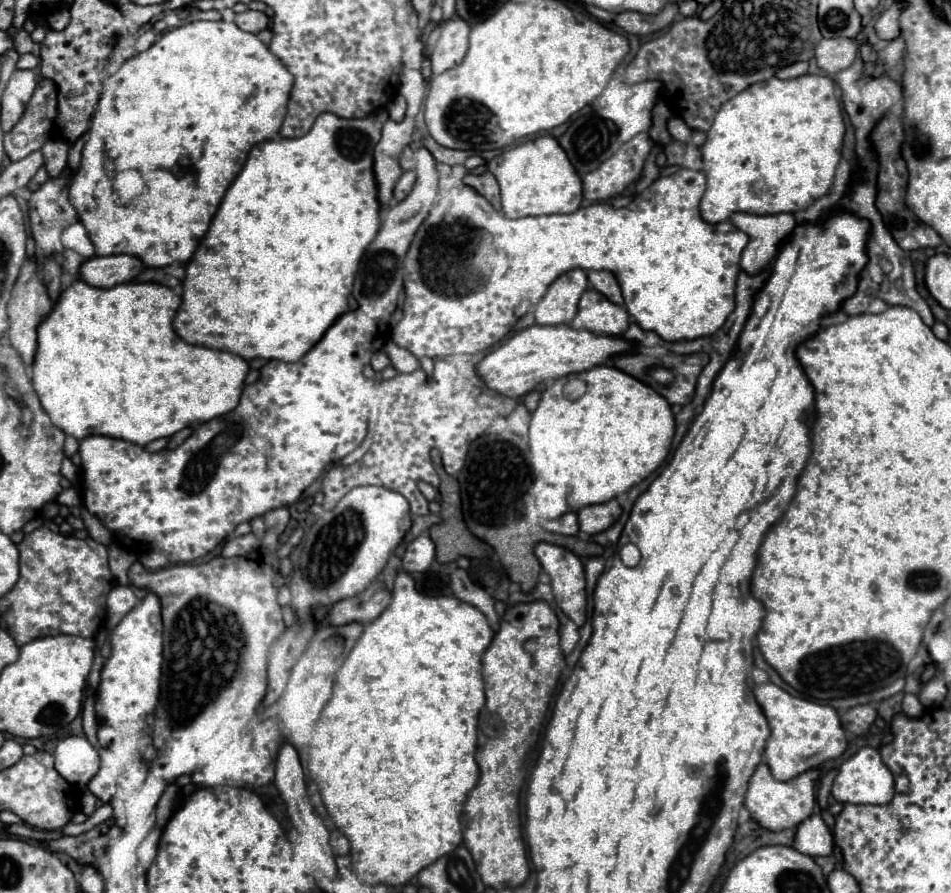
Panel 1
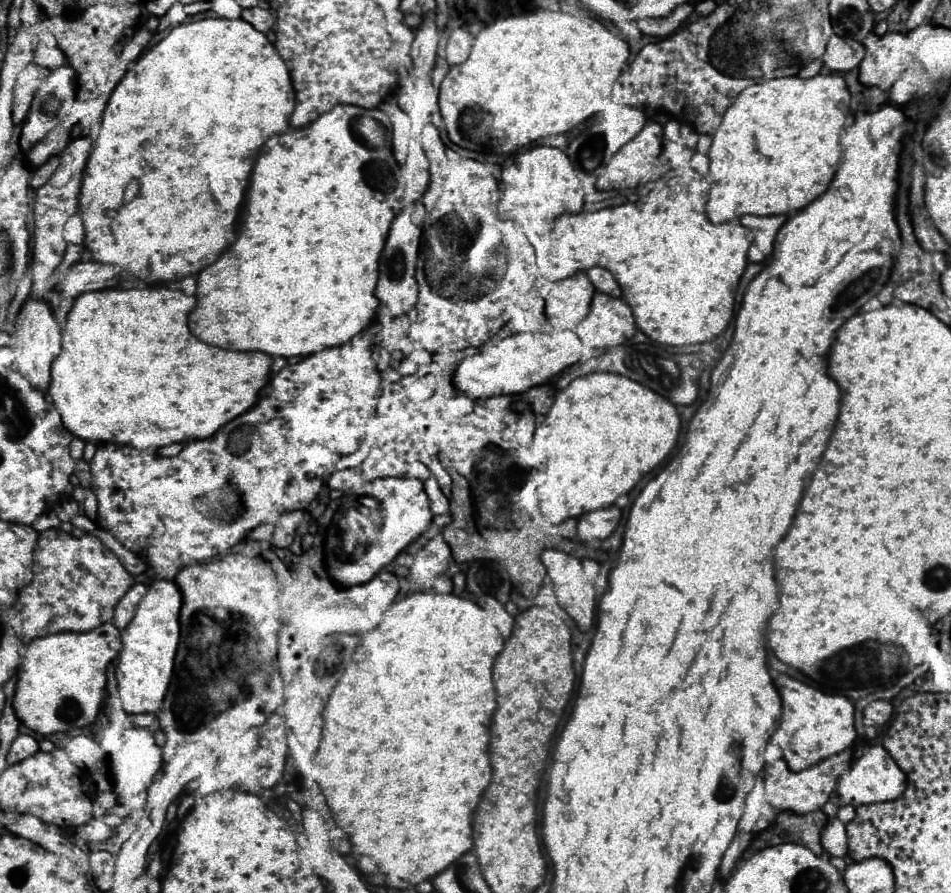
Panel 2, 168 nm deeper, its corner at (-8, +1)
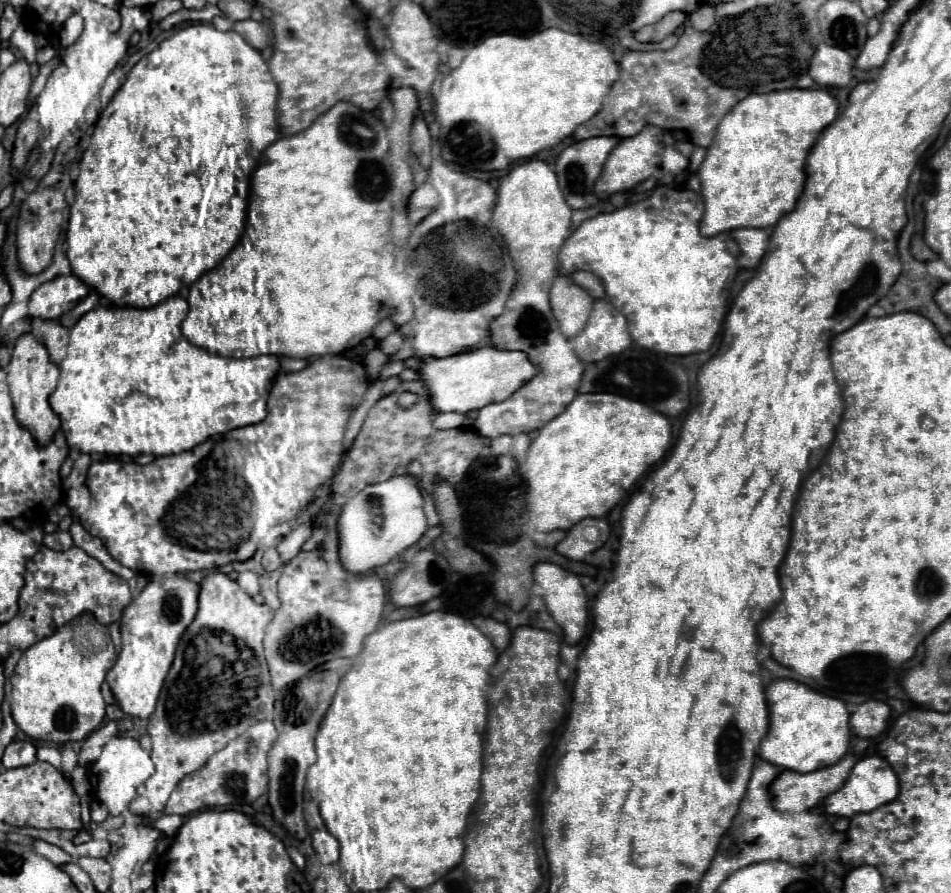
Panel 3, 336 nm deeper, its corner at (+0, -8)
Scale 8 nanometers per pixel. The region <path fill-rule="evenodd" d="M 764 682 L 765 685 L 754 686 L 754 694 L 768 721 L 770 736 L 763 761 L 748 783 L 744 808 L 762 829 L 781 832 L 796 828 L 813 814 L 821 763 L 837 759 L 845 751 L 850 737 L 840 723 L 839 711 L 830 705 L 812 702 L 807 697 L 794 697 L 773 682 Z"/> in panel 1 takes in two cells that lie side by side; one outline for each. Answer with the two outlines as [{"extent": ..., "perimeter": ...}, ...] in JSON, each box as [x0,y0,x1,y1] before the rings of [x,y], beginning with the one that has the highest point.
[{"extent":[754,682,849,781],"perimeter":[[[773,682],[757,683],[754,694],[768,721],[770,736],[763,761],[777,781],[789,781],[809,769],[821,769],[821,763],[837,759],[845,747],[849,735],[840,723],[840,713],[828,704],[812,702],[807,697],[794,697]]]},{"extent":[744,761,822,832],"perimeter":[[[762,761],[758,766],[748,783],[744,808],[750,813],[750,818],[753,818],[762,829],[781,832],[796,828],[802,821],[805,821],[813,814],[813,808],[817,804],[816,790],[822,774],[821,769],[809,769],[809,771],[801,773],[798,777],[789,779],[789,781],[777,781],[771,775],[766,762]]]}]

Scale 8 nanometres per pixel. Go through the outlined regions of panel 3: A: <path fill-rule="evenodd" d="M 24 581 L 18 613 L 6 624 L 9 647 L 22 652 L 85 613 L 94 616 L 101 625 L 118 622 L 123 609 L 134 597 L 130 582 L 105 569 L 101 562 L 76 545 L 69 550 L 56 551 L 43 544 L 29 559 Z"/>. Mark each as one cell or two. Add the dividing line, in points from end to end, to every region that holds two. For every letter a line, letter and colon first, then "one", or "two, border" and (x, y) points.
A: one

